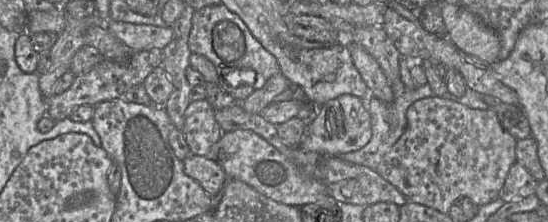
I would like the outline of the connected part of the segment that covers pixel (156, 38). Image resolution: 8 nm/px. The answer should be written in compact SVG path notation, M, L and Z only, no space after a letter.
M108 20L108 30L132 51L163 50L173 38L172 26L132 24Z

